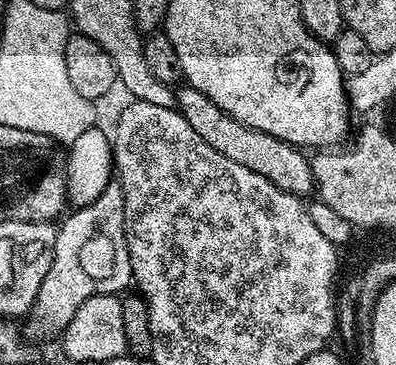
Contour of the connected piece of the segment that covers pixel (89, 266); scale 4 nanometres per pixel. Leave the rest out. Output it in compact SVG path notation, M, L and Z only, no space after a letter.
M119 181L109 182L98 200L73 211L59 223L50 272L46 272L46 280L42 280L42 288L38 288L38 296L26 318L24 330L32 338L59 335L90 296L119 295L133 285L130 252L124 235L124 197Z

